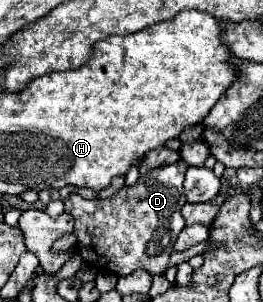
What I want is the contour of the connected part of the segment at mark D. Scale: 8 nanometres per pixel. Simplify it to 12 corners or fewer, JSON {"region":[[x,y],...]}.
{"region":[[184,161],[110,199],[70,193],[82,259],[164,273],[184,227]]}

